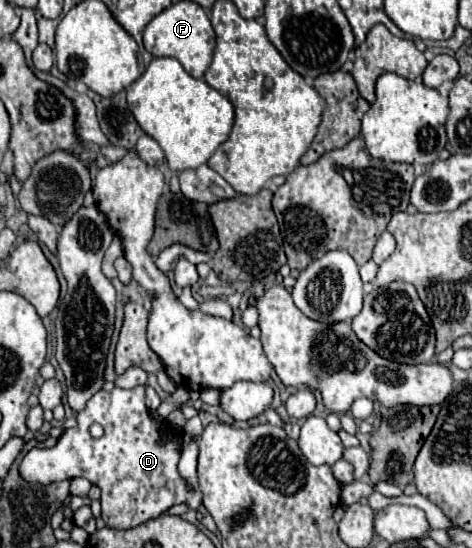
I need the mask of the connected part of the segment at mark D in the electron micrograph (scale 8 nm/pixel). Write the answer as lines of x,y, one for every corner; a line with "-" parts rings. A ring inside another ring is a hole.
137,386
131,390
113,388
109,392
99,390
89,402
83,412
77,414
77,426
71,432
63,432
59,442
53,448
33,448
25,454
21,462
21,476
27,482
39,482
39,484
53,484
61,480
71,478
87,478
91,484
97,484
101,488
101,518
109,528
115,530
131,530
139,524
145,524
153,518
159,518
165,514
171,506
187,504
191,510
197,510
203,502
203,494
199,488
191,488
183,476
177,470
179,458
181,458
181,444
175,440
175,434
163,436
163,422
155,420
147,406
145,406
145,388
-
99,422
105,430
101,438
91,438
89,428
91,424

